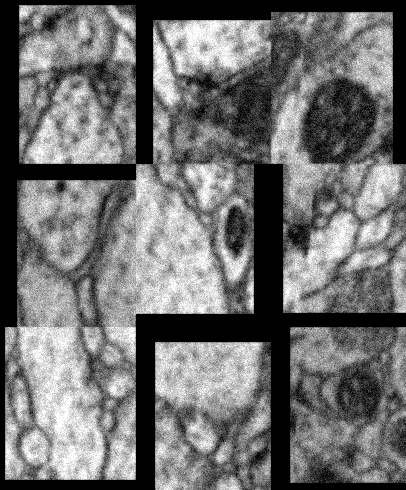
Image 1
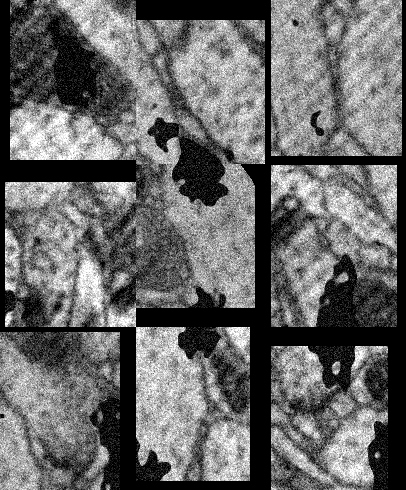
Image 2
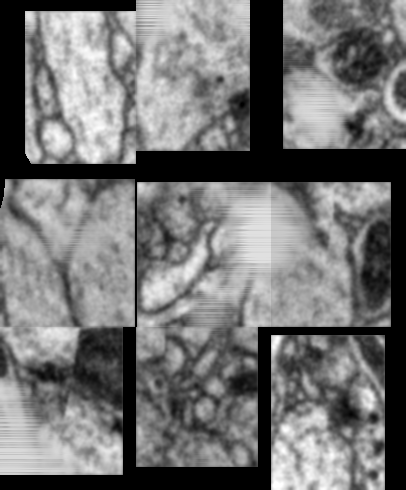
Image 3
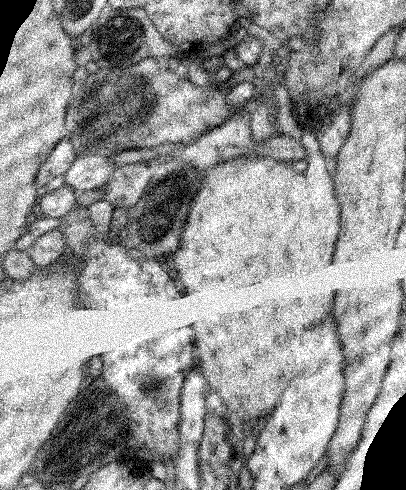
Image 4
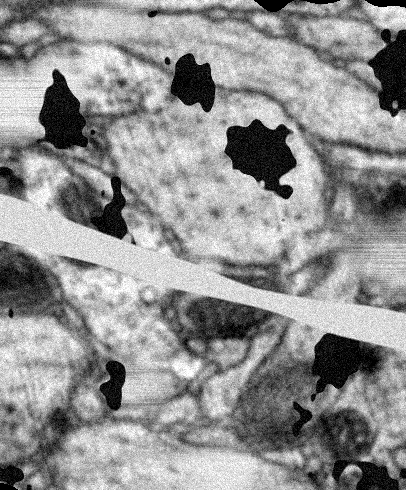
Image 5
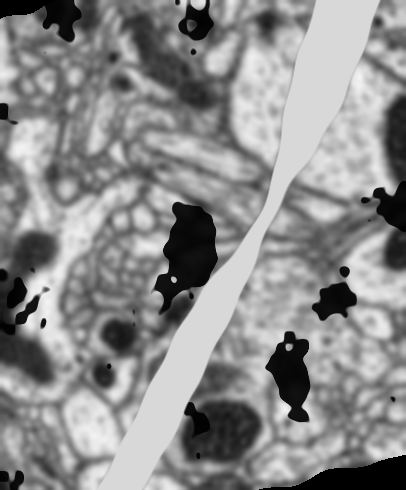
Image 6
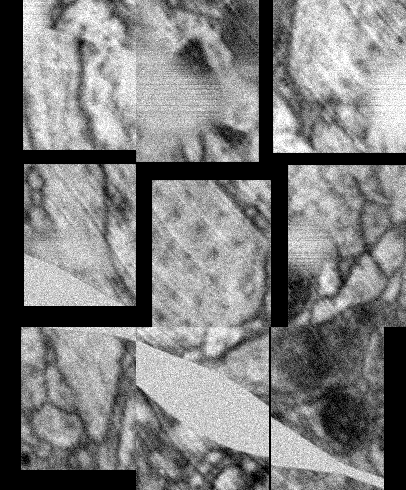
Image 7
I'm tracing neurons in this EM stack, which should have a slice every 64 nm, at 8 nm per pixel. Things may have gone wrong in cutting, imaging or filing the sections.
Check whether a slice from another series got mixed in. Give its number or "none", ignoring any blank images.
6

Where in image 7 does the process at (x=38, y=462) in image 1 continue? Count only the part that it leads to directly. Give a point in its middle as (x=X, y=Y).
(x=63, y=431)

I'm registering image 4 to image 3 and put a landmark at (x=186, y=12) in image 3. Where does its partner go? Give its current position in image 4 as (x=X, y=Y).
(x=9, y=436)

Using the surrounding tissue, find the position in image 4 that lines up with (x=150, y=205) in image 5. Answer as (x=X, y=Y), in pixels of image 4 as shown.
(x=201, y=340)

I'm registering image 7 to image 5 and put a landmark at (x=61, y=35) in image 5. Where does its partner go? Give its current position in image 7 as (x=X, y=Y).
(x=73, y=46)

